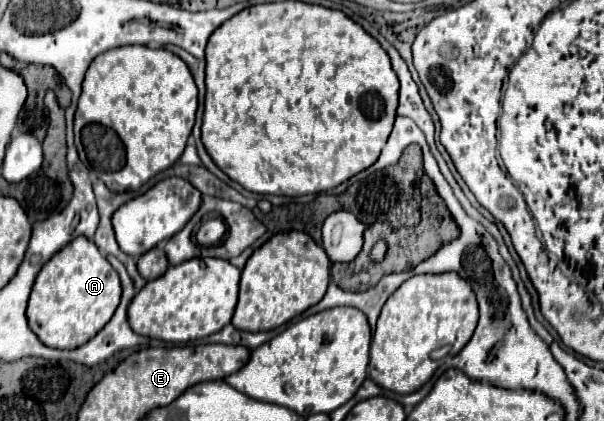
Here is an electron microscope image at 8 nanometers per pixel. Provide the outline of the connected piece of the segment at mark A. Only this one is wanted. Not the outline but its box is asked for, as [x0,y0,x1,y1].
[28,237,120,349]

